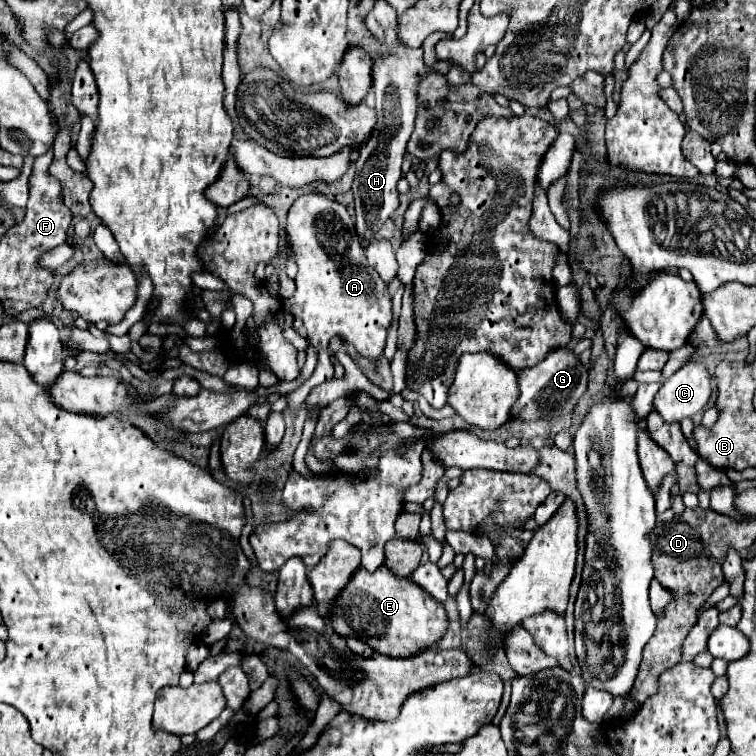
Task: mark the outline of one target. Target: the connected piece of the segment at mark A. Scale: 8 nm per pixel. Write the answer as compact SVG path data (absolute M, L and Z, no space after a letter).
M303 195L293 203L285 231L291 243L291 257L299 265L299 273L295 277L297 291L291 299L287 299L287 305L293 315L303 319L309 345L313 345L317 353L325 353L329 339L339 335L345 343L355 347L361 357L369 359L371 363L377 363L383 355L387 331L393 323L393 301L389 287L383 283L379 273L369 267L365 247L361 245L361 239L347 209L337 201L329 201L325 195Z

